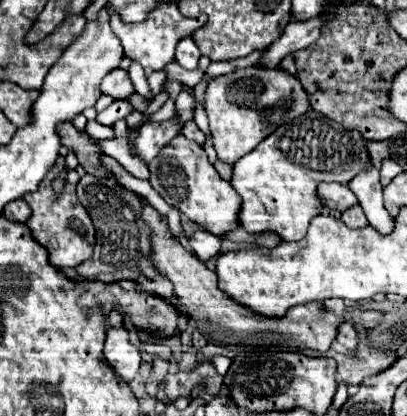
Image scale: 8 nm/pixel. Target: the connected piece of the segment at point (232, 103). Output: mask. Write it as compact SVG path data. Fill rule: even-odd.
M251 65L237 69L231 75L221 75L207 85L205 111L213 135L213 147L223 163L237 163L259 141L263 141L279 125L309 111L307 93L297 77L287 75L281 69L261 69Z

